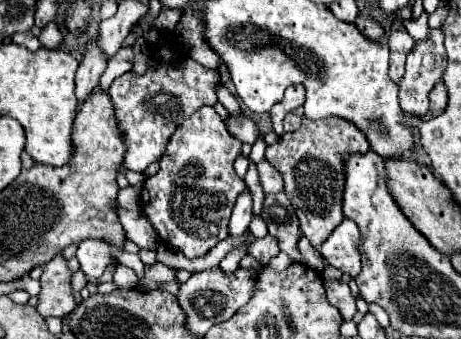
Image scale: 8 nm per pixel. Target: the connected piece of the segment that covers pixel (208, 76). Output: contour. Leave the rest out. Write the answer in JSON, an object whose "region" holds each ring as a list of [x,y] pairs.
{"region":[[[164,34],[156,46],[156,60],[158,66],[148,70],[144,76],[136,76],[126,72],[124,76],[116,78],[110,86],[110,100],[114,104],[116,124],[126,144],[124,152],[124,168],[134,172],[144,172],[148,164],[160,160],[170,134],[174,134],[176,126],[186,120],[194,110],[200,106],[214,104],[216,98],[216,84],[220,82],[220,74],[216,70],[206,70],[204,66],[196,64],[192,58],[182,58],[178,50],[170,46],[172,36]]]}

